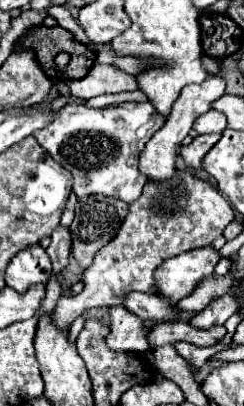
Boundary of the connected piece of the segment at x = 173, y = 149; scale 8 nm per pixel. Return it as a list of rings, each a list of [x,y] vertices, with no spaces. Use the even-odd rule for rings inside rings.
[[[207,77],[201,85],[187,85],[187,89],[183,89],[183,93],[179,95],[179,99],[173,105],[173,111],[171,111],[167,123],[147,141],[145,149],[139,155],[139,171],[147,177],[147,181],[153,181],[153,183],[161,181],[163,183],[163,181],[175,177],[175,173],[177,173],[175,159],[179,155],[181,141],[189,135],[195,117],[199,117],[201,113],[209,111],[211,109],[211,101],[219,99],[223,93],[225,93],[225,81],[221,77]]]

